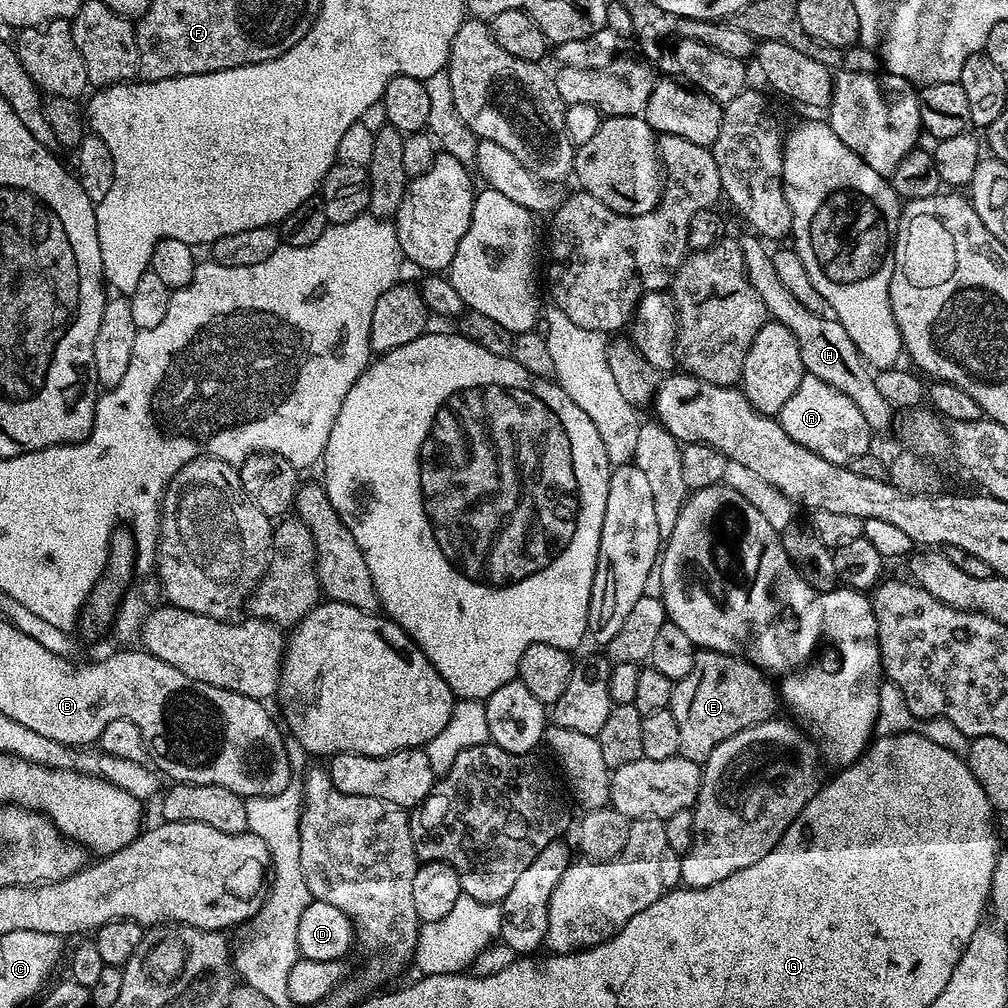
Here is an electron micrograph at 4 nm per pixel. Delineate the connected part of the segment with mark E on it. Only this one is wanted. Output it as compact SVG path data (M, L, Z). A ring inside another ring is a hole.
M697 651L694 658L694 668L686 678L675 681L672 686L672 703L674 722L678 722L679 755L687 760L703 762L708 755L726 738L738 734L743 728L758 726L762 722L773 719L777 715L778 688L775 683L759 668L755 668L750 661L736 654L726 652Z

